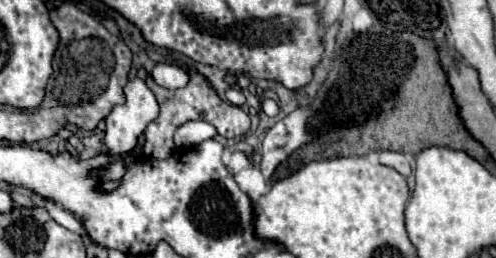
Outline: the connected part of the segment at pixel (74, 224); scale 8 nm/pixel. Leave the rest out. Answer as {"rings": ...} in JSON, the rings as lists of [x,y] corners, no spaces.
{"rings":[[[43,200],[43,206],[49,210],[49,214],[53,216],[53,220],[57,220],[57,224],[65,226],[67,230],[71,230],[71,232],[75,232],[75,234],[79,234],[79,236],[89,238],[89,232],[81,226],[81,222],[79,222],[71,212],[65,212],[59,204],[53,204],[53,202],[49,202],[49,200]]]}

